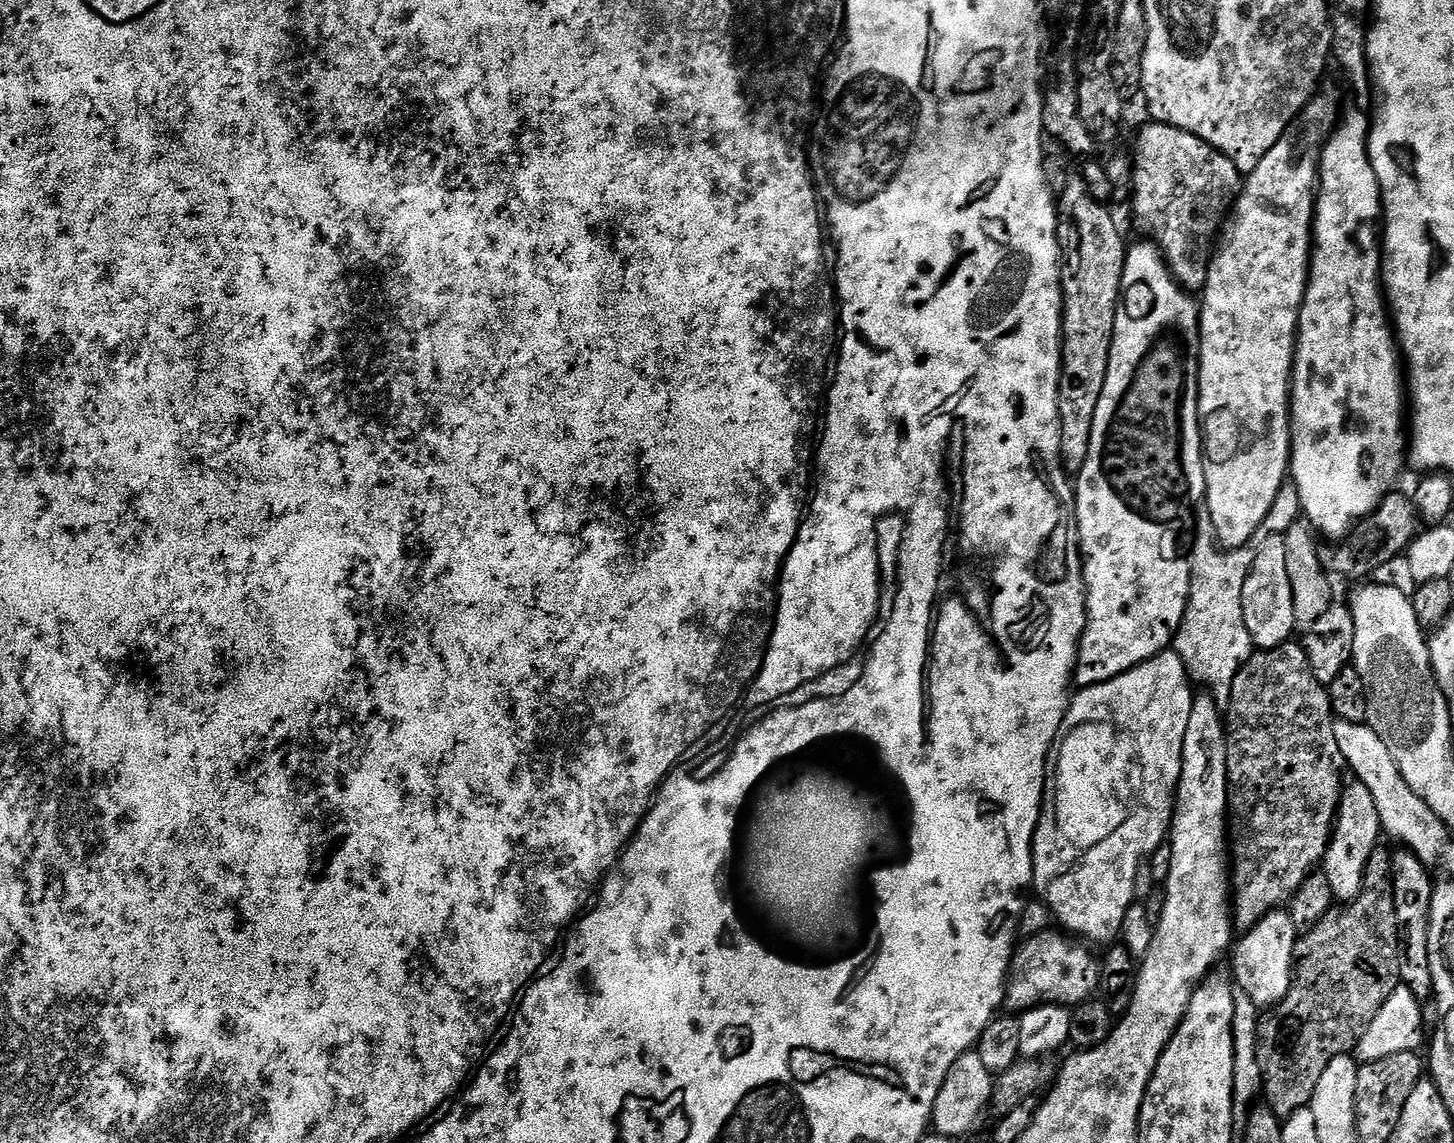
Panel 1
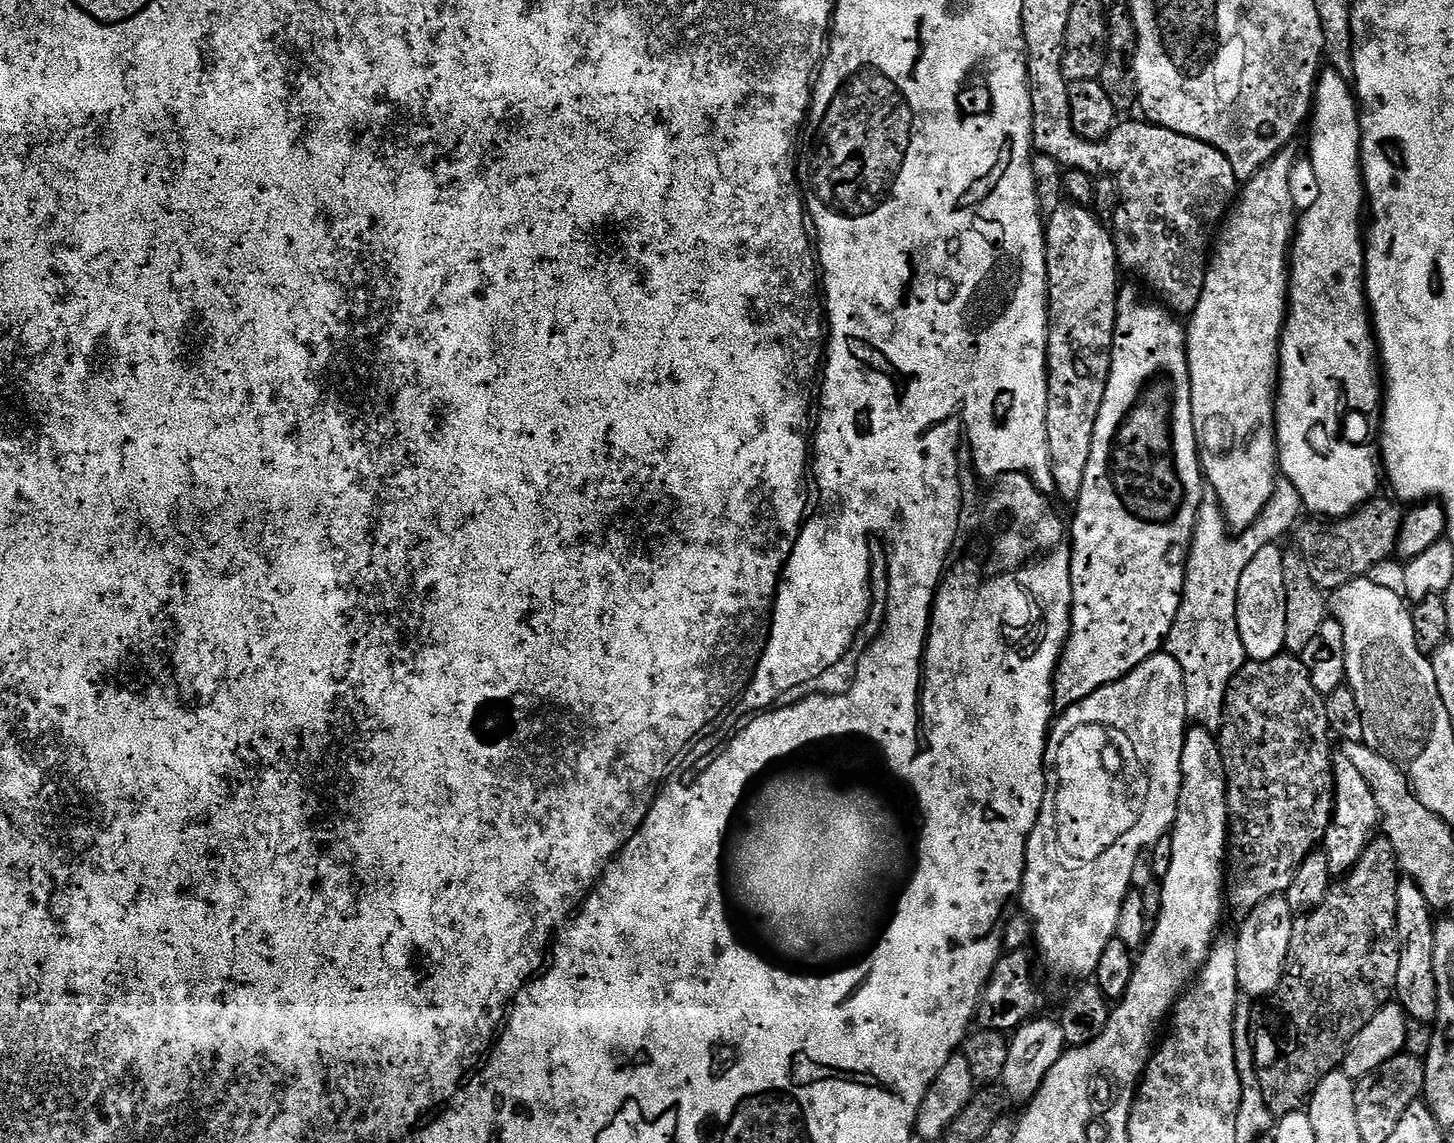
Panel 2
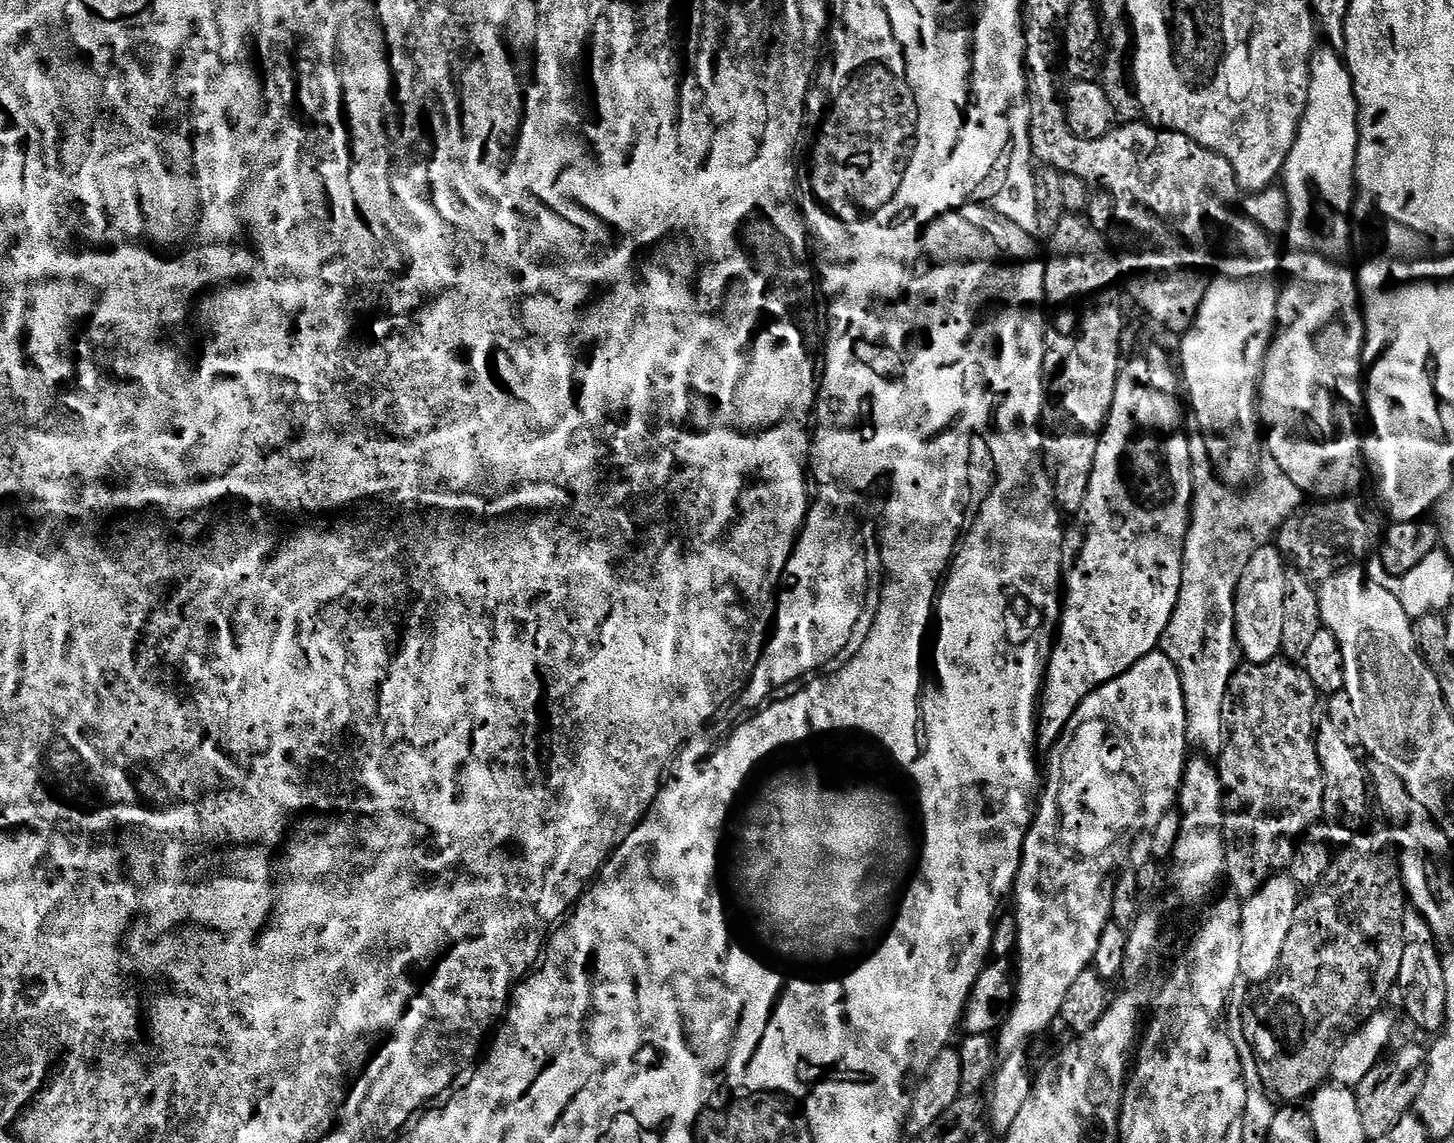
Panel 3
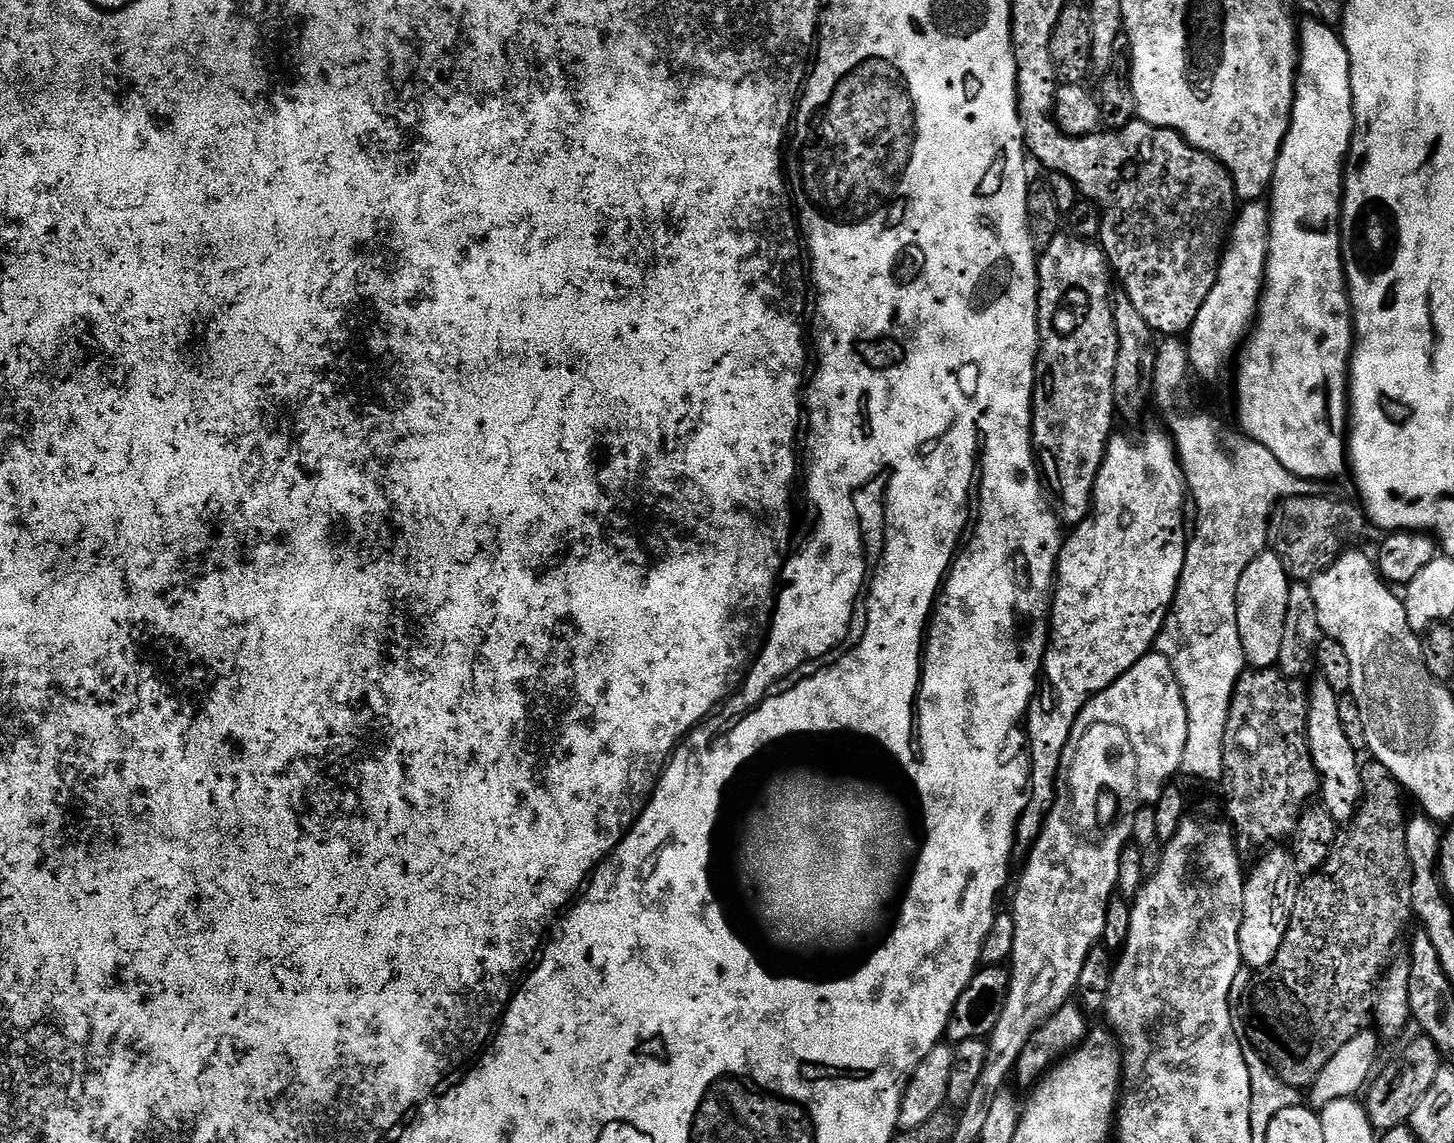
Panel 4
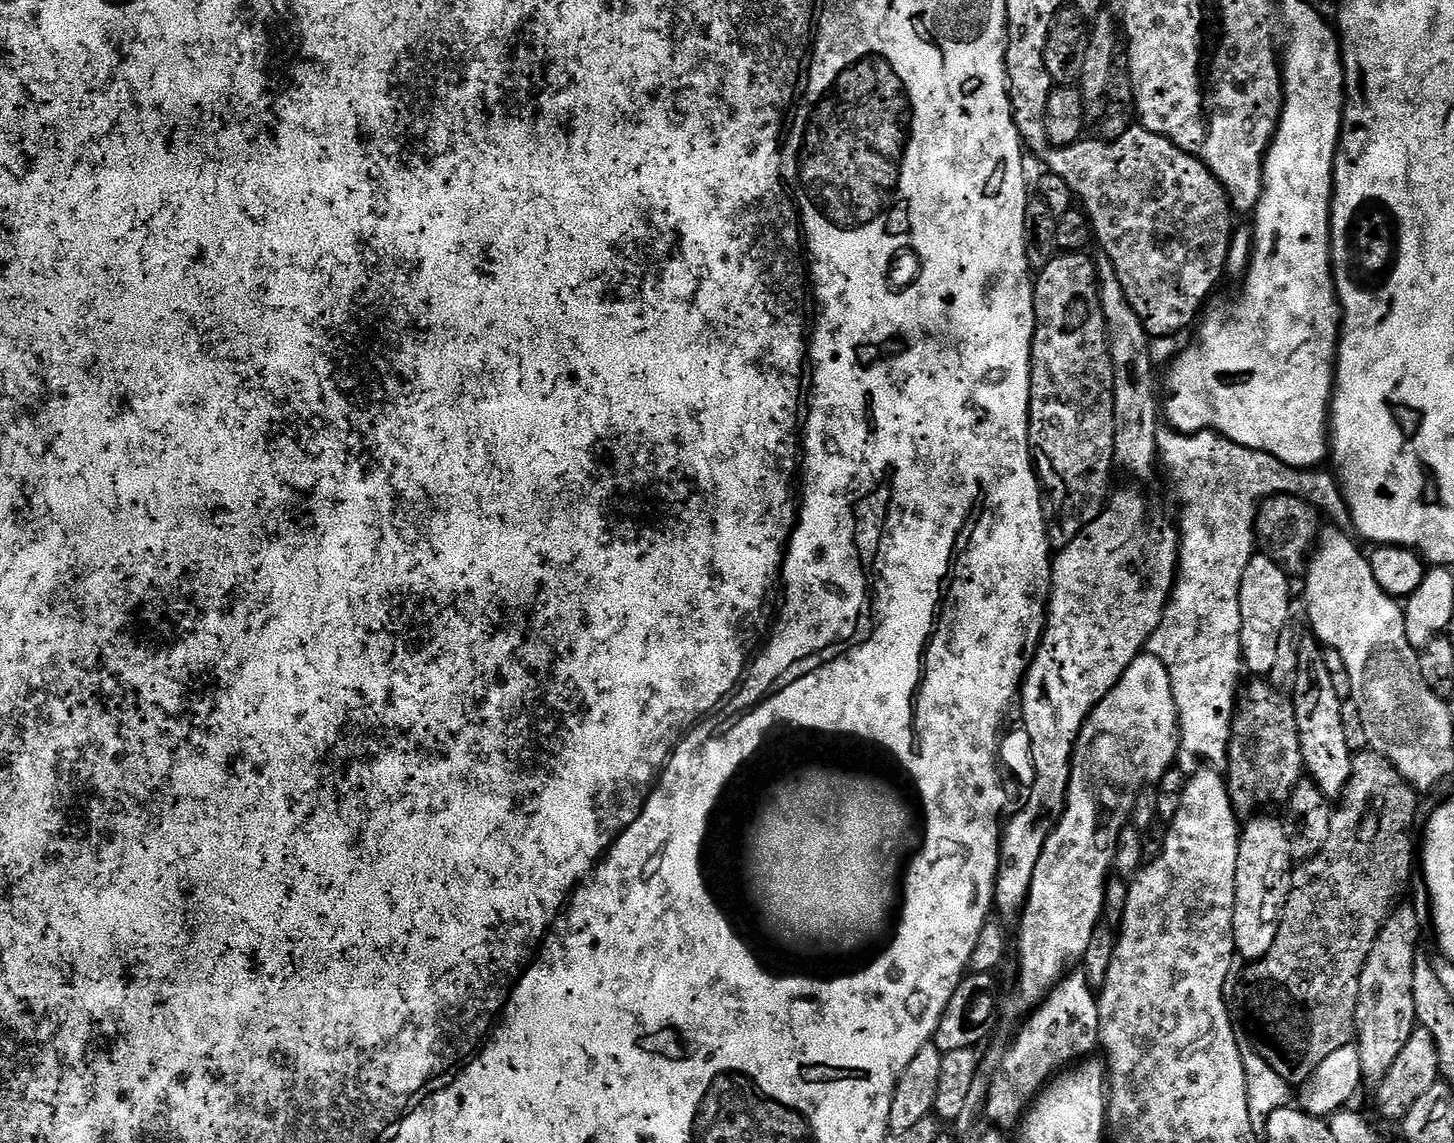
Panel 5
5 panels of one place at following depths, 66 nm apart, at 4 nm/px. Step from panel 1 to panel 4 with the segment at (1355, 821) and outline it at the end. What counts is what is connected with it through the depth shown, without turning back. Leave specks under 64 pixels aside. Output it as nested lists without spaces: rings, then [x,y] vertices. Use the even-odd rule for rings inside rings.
[[[1316,678],[1313,684],[1307,685],[1308,689],[1308,717],[1306,718],[1306,730],[1308,731],[1308,745],[1316,772],[1320,776],[1318,789],[1322,806],[1334,818],[1337,825],[1347,826],[1352,823],[1356,811],[1360,808],[1360,801],[1364,799],[1364,777],[1362,775],[1362,760],[1350,746],[1345,732],[1342,730],[1342,722],[1338,718],[1338,706],[1340,696],[1334,690],[1330,690],[1330,682],[1323,678]]]

